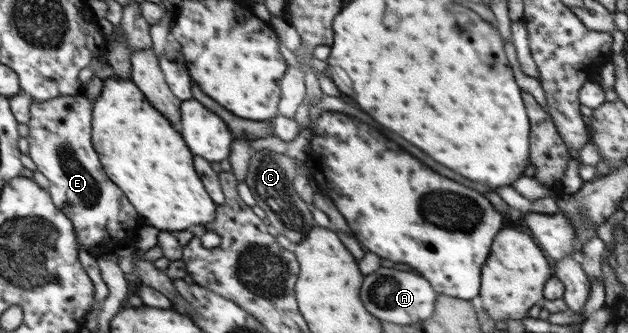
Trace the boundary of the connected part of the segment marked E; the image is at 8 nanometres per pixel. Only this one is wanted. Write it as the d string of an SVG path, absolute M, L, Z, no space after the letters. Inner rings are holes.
M85 95L62 96L53 98L50 101L33 100L30 104L30 120L27 126L29 127L29 136L26 138L29 144L29 156L31 160L35 162L39 172L42 172L49 179L49 190L53 204L74 223L74 229L77 231L79 237L80 249L83 246L92 256L97 258L99 254L104 254L104 257L108 257L112 256L117 249L127 248L131 243L136 243L135 234L145 222L143 222L141 216L135 212L135 208L131 208L131 204L129 204L129 200L125 198L123 190L121 190L117 184L113 184L113 182L107 178L107 174L103 172L105 168L101 168L102 161L99 160L99 154L94 144L91 144L91 102L85 100Z

